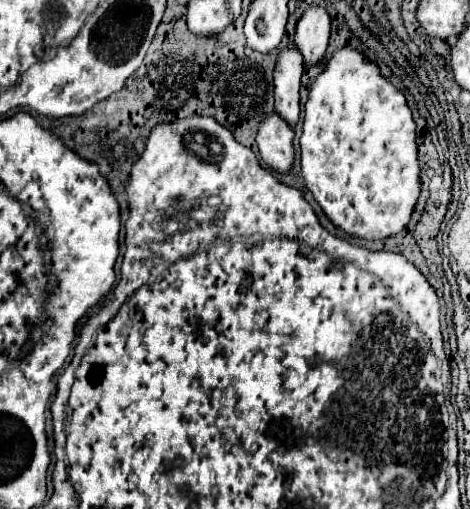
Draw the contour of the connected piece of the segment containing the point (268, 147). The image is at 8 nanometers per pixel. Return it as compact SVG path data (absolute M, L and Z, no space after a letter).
M272 112L262 118L256 136L258 150L262 154L262 160L282 174L290 172L294 164L292 138L294 138L292 128L278 112Z

